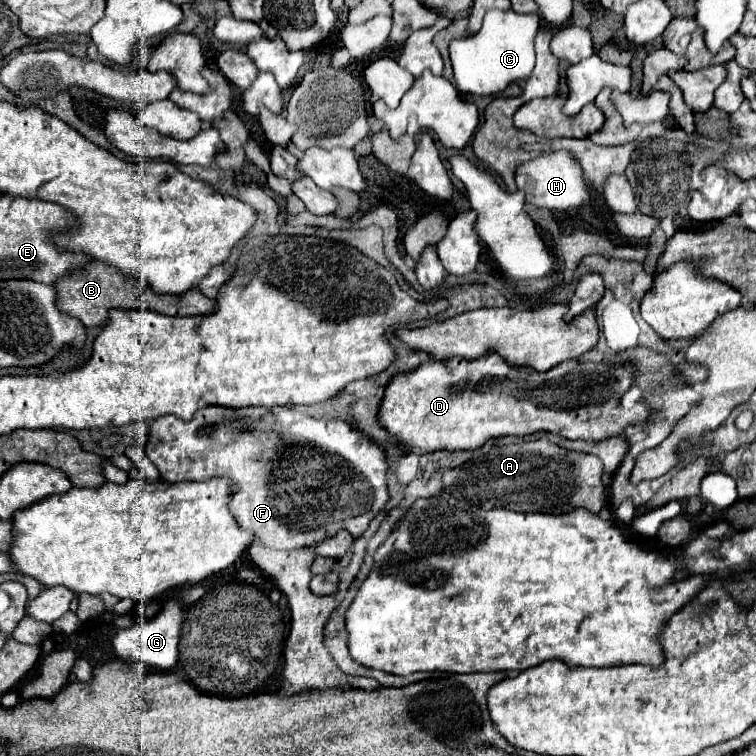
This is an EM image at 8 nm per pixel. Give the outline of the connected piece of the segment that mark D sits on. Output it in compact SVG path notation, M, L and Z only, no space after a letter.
M498 354L482 356L478 360L428 360L414 370L400 372L392 376L386 384L384 398L378 408L380 426L392 434L408 452L418 450L422 454L436 450L472 450L480 448L490 438L500 436L526 436L538 430L558 432L566 438L580 440L604 440L618 436L628 424L640 424L648 418L650 410L640 402L640 406L632 412L618 410L616 402L626 394L632 386L632 368L626 366L610 366L610 364L594 364L580 360L566 360L548 372L536 372L530 366L510 366Z

